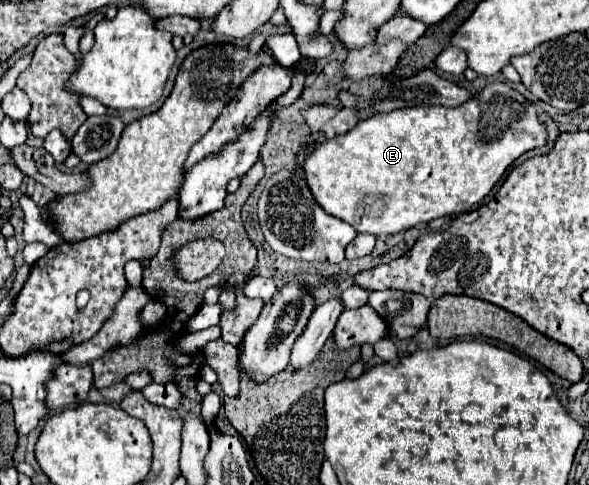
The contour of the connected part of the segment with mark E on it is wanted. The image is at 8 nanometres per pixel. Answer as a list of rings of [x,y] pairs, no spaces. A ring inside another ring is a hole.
[[[490,83],[486,85],[478,95],[470,97],[466,103],[462,103],[460,107],[454,107],[454,109],[448,109],[448,107],[410,107],[410,109],[396,109],[396,111],[390,111],[390,113],[380,113],[380,115],[372,115],[368,119],[362,119],[358,121],[358,125],[348,131],[346,135],[340,135],[340,137],[334,137],[330,139],[328,143],[322,143],[318,145],[306,159],[306,181],[314,193],[314,199],[318,201],[318,205],[350,223],[358,233],[372,233],[372,235],[390,235],[390,233],[398,233],[402,229],[410,229],[418,223],[428,223],[432,219],[438,219],[438,217],[444,217],[444,215],[462,215],[466,211],[470,211],[474,205],[478,205],[492,189],[494,185],[498,183],[498,179],[506,173],[506,169],[526,151],[532,151],[532,149],[542,149],[548,141],[548,131],[546,131],[546,125],[538,119],[538,113],[534,109],[534,105],[520,93],[516,91],[514,87],[510,87],[508,83]]]

